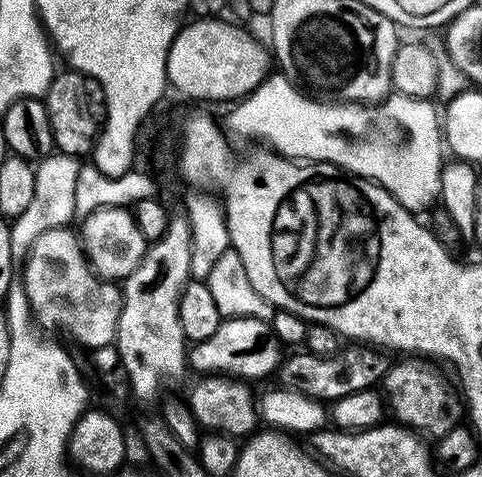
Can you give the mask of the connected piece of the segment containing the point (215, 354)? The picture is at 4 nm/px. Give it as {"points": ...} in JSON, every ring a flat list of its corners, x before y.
{"points":[[222,318,221,324,211,337,194,342,187,351,187,363,202,376,227,375,235,379,254,381,274,374,281,365,283,344,271,333,266,320,255,318]]}

